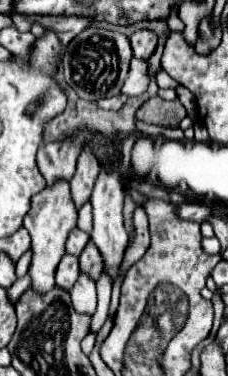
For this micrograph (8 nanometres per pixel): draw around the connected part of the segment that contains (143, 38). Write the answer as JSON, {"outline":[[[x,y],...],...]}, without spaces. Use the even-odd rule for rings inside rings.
{"outline":[[[137,30],[131,36],[131,48],[133,48],[133,58],[149,60],[157,48],[157,36],[149,30]]]}

